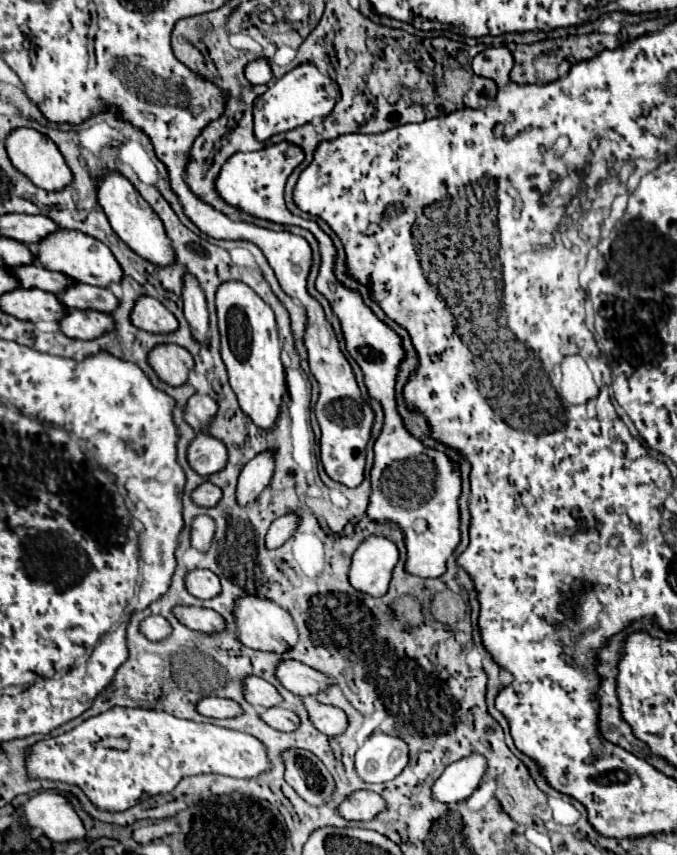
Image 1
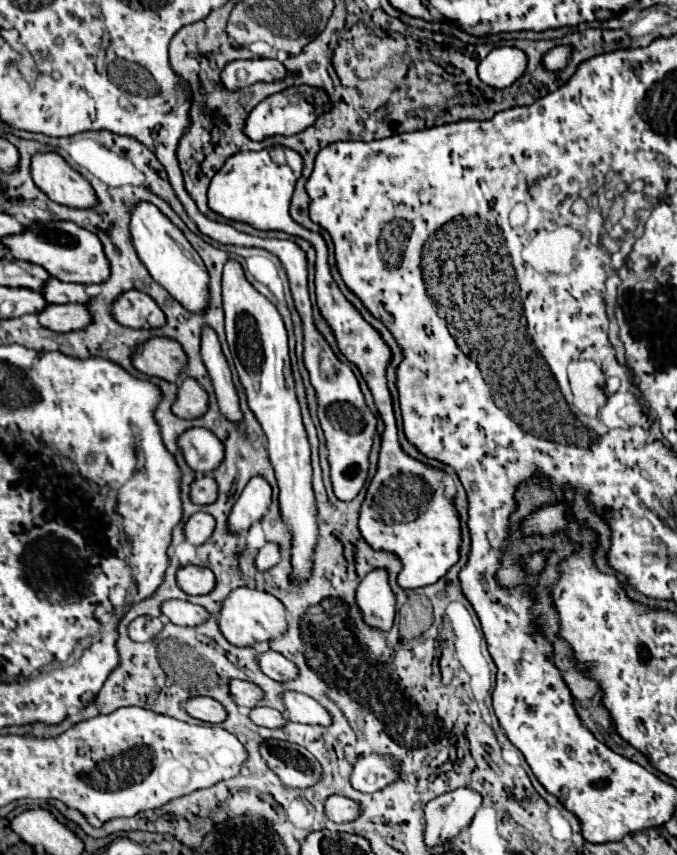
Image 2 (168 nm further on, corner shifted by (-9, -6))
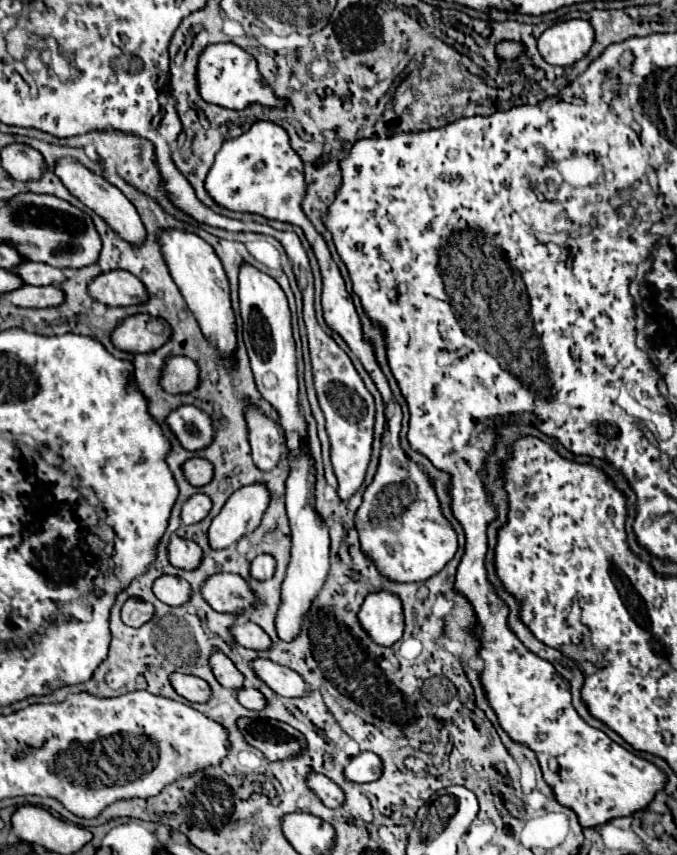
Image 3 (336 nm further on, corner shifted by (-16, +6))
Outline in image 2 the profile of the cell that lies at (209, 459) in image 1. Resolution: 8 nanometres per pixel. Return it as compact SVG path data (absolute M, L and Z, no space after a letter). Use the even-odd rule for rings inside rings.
M191 428L179 438L179 448L185 462L201 474L211 474L225 458L225 446L205 428Z

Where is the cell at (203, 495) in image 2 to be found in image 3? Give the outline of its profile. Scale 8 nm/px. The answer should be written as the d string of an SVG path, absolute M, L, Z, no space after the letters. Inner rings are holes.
M204 458L186 460L182 464L182 472L184 472L186 480L196 488L200 488L200 486L204 486L204 484L208 484L212 480L212 464L208 460L204 460Z

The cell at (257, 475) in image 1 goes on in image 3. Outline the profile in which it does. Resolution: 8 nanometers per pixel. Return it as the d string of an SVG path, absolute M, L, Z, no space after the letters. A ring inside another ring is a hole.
M252 484L236 490L208 528L210 548L222 550L252 534L258 528L268 502L270 494L264 484Z

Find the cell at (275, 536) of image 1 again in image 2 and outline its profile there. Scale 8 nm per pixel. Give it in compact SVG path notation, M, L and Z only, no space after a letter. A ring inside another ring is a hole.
M267 542L267 544L259 550L257 560L255 560L255 566L257 566L259 570L267 570L267 568L275 566L275 564L279 562L279 558L281 558L281 548L277 548L277 544L273 544L273 542Z

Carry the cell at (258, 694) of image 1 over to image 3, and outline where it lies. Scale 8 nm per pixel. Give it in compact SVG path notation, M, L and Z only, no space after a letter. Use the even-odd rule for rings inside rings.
M214 652L208 660L216 680L230 690L240 690L244 684L244 676L236 670L236 666L232 664L232 660L228 660L228 656L224 656L222 652Z

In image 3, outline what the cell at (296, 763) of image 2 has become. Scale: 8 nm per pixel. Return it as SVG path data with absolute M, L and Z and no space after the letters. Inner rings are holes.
M240 718L238 728L244 740L260 750L268 760L284 760L296 756L304 748L304 736L278 720Z

